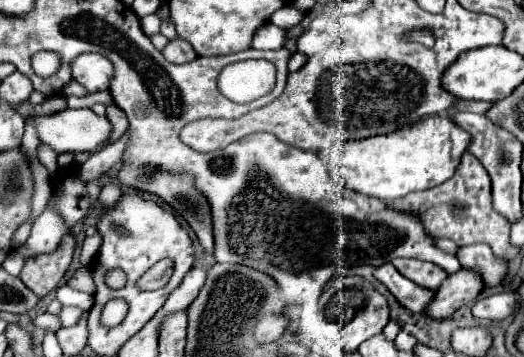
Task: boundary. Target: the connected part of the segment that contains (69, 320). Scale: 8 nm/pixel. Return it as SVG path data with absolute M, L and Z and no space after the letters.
M64 307L62 313L60 313L60 321L62 321L62 327L72 327L80 317L82 317L82 309L76 309L76 307Z

